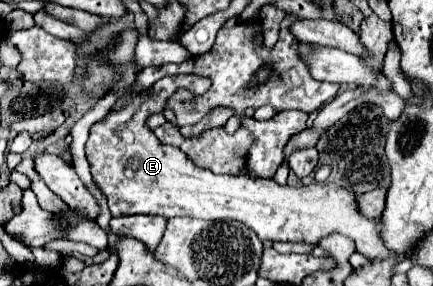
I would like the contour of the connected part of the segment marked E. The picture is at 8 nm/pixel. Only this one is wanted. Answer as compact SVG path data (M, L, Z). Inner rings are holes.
M197 75L167 76L154 85L154 90L131 98L127 108L111 112L101 122L91 126L85 154L91 164L93 182L107 198L107 206L113 216L159 214L165 218L191 216L211 222L237 220L255 230L261 240L271 242L283 240L317 244L331 232L343 232L355 240L357 252L363 256L371 260L375 256L387 256L387 250L379 240L379 220L359 216L359 210L355 208L355 194L347 192L347 188L333 184L289 188L267 178L253 180L247 176L219 176L203 168L195 168L177 148L159 144L153 130L145 124L147 118L163 112L167 100L179 88L193 92L193 96L202 96L211 84L210 78Z

